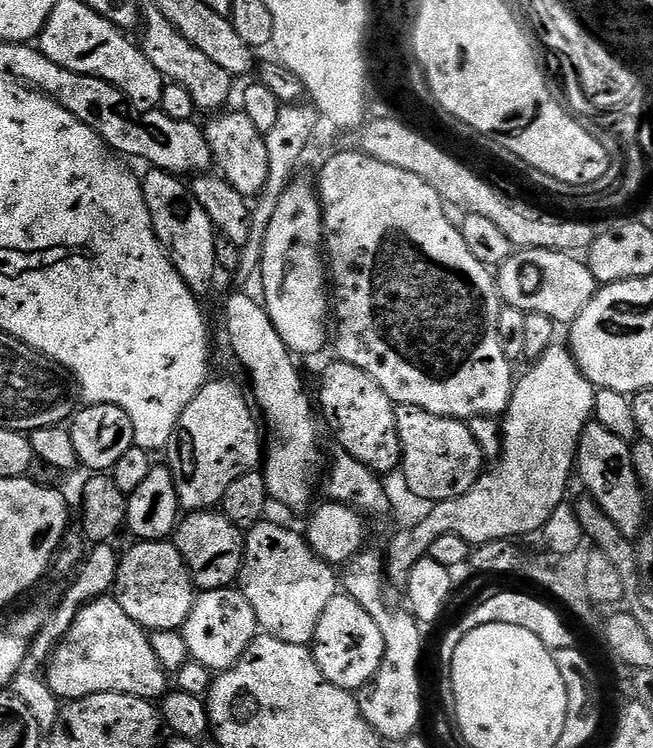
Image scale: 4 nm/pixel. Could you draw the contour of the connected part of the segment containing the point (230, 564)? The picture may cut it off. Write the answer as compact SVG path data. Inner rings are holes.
M220 510L189 512L177 523L174 533L176 549L182 554L182 558L188 567L188 572L192 576L192 583L200 592L231 588L239 581L240 567L244 565L244 538L245 533L236 528L234 522L227 520L223 511Z

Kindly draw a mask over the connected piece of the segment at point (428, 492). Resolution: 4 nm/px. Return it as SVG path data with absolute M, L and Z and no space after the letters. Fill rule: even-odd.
M398 404L396 425L404 484L418 499L439 502L458 498L469 492L480 479L486 461L465 421L430 414L418 406Z

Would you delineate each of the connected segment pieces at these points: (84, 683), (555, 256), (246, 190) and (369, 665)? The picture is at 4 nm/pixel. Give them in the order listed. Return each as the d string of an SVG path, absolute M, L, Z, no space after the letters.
M111 595L91 600L80 611L78 618L74 618L74 626L70 626L66 638L62 638L62 642L56 647L56 653L46 665L46 679L50 690L54 690L54 694L61 702L81 700L90 694L107 692L125 692L143 700L156 702L170 688L169 673L162 670L156 659L149 633L138 622L134 622L130 614L126 614L126 610L122 610L120 603Z
M541 248L513 251L512 257L500 265L495 277L501 301L507 307L517 308L525 314L545 315L560 326L571 325L578 314L582 314L598 287L594 274L590 274L583 259L566 252Z
M224 110L213 115L209 119L212 121L203 125L204 137L212 151L215 167L218 169L219 175L224 177L224 181L230 186L234 186L234 190L238 190L238 194L242 194L246 198L256 198L266 187L270 174L270 159L266 152L265 133L257 130L254 122L250 122L250 118L246 118L243 110L228 111Z
M343 594L330 598L326 610L322 610L310 647L324 677L334 686L349 690L363 688L376 675L384 657L384 639L382 630L378 630L378 622L374 622L354 598Z

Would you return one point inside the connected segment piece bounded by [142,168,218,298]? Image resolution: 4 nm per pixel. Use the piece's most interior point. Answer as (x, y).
(185, 231)

